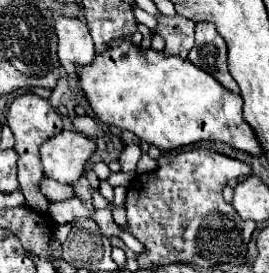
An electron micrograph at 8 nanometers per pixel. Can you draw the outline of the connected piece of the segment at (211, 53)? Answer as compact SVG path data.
M199 22L195 28L195 46L189 52L189 60L217 78L225 88L239 92L237 82L231 78L227 70L227 46L223 38L217 34L211 22Z

